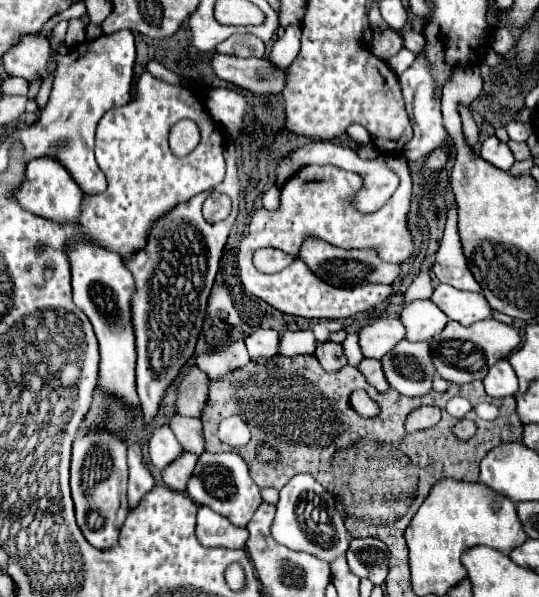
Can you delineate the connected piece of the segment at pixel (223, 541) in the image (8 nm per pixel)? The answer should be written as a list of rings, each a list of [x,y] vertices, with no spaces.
[[[199,507],[197,513],[197,539],[205,547],[227,547],[227,549],[245,549],[247,529],[239,529],[225,521],[219,513],[209,507]]]

